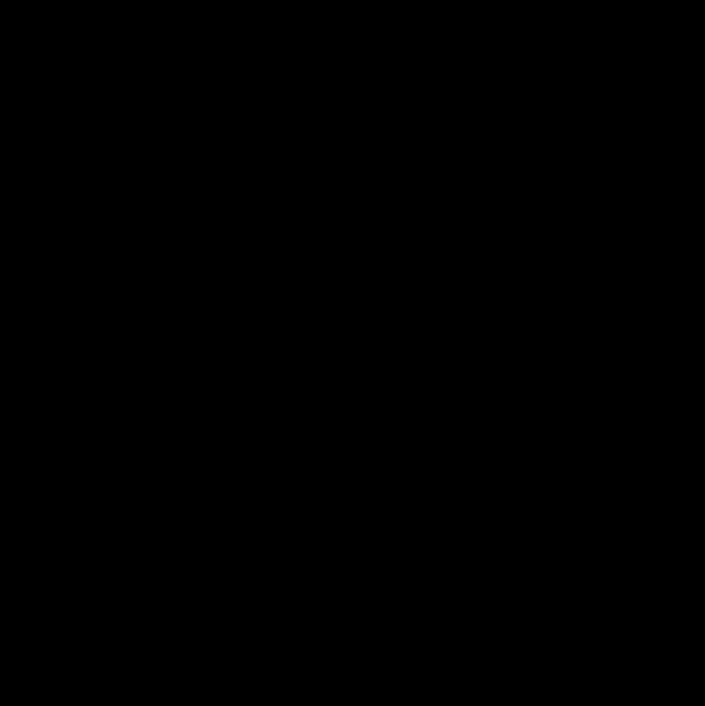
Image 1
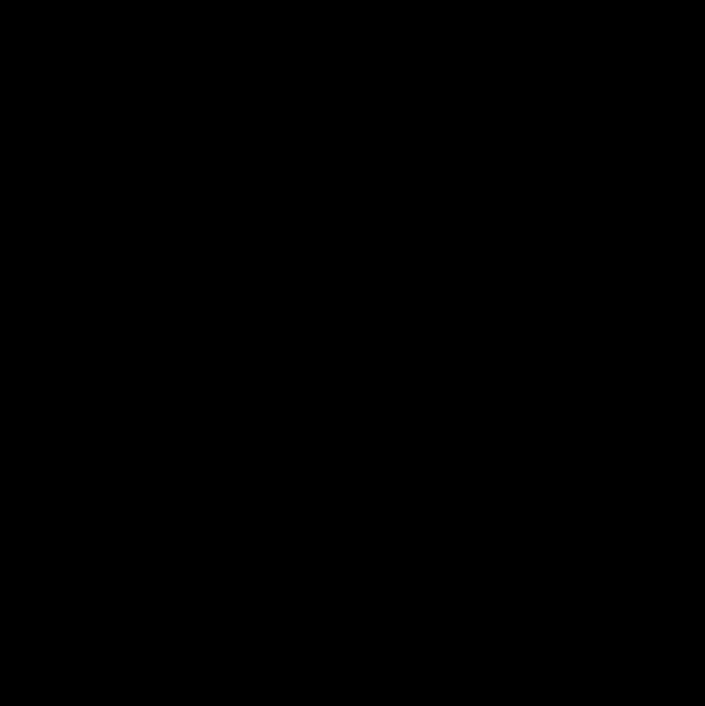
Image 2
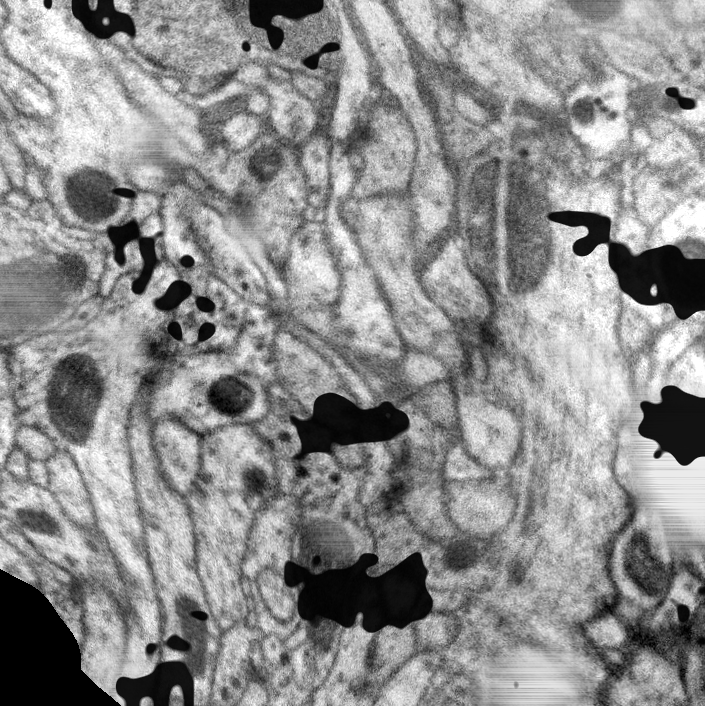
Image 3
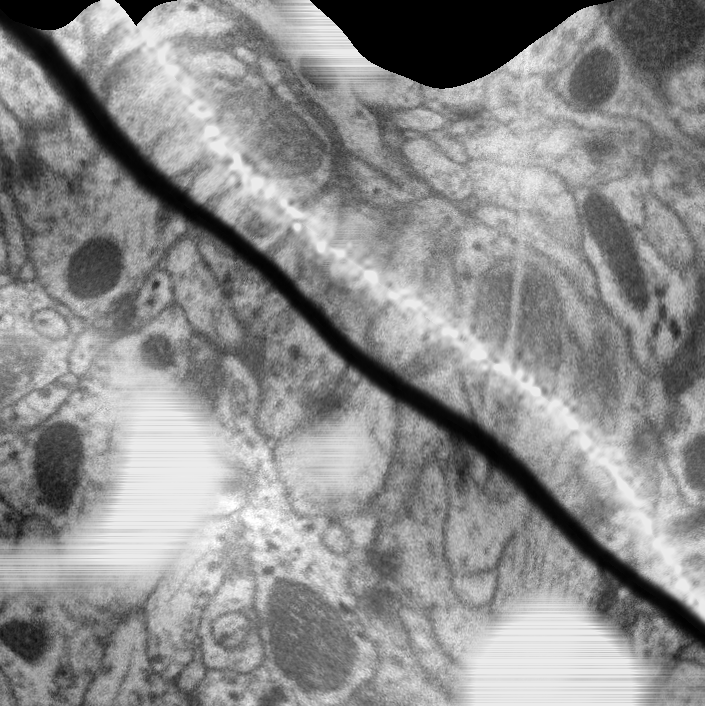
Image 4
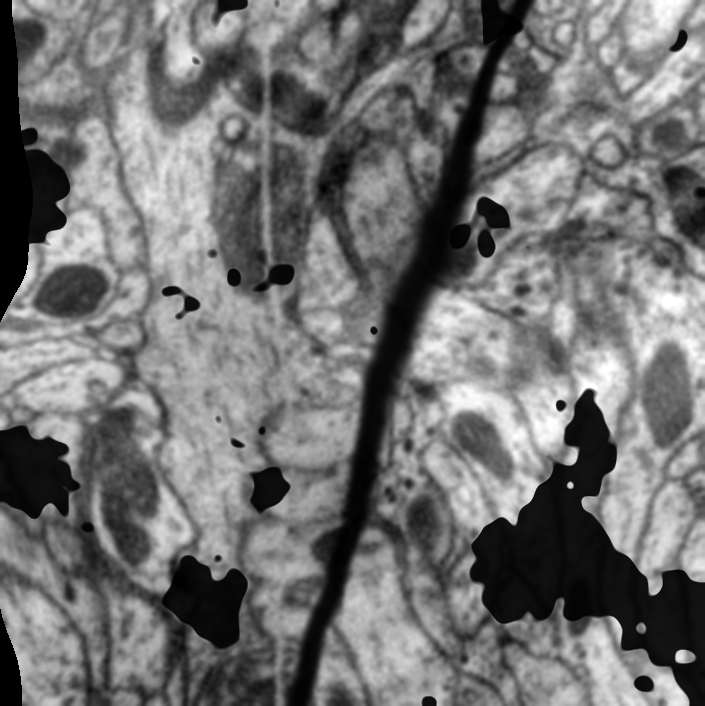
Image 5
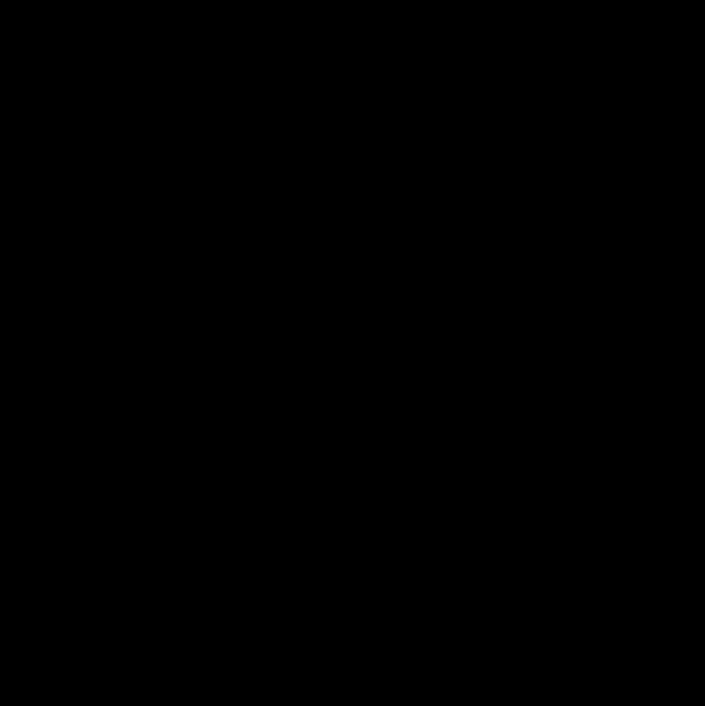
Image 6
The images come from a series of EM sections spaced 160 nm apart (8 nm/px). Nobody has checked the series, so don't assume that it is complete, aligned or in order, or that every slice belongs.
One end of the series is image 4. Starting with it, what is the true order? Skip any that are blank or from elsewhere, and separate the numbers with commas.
4, 3, 5

